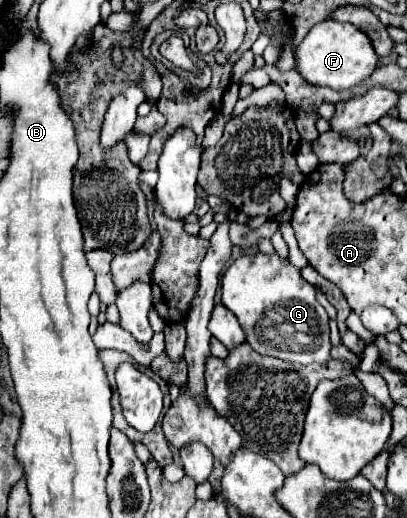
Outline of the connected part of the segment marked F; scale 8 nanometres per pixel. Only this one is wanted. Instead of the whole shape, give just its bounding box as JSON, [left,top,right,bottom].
[295,20,379,90]

